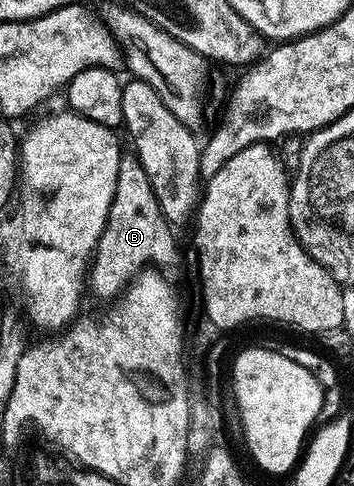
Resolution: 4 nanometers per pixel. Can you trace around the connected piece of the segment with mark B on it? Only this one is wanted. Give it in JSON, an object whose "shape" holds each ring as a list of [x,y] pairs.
{"shape":[[[133,155],[120,156],[117,191],[109,209],[107,225],[101,231],[101,239],[89,266],[90,296],[92,293],[93,296],[110,302],[118,298],[148,267],[177,264],[179,245],[171,232],[172,226],[163,218],[157,195],[139,161]]]}

